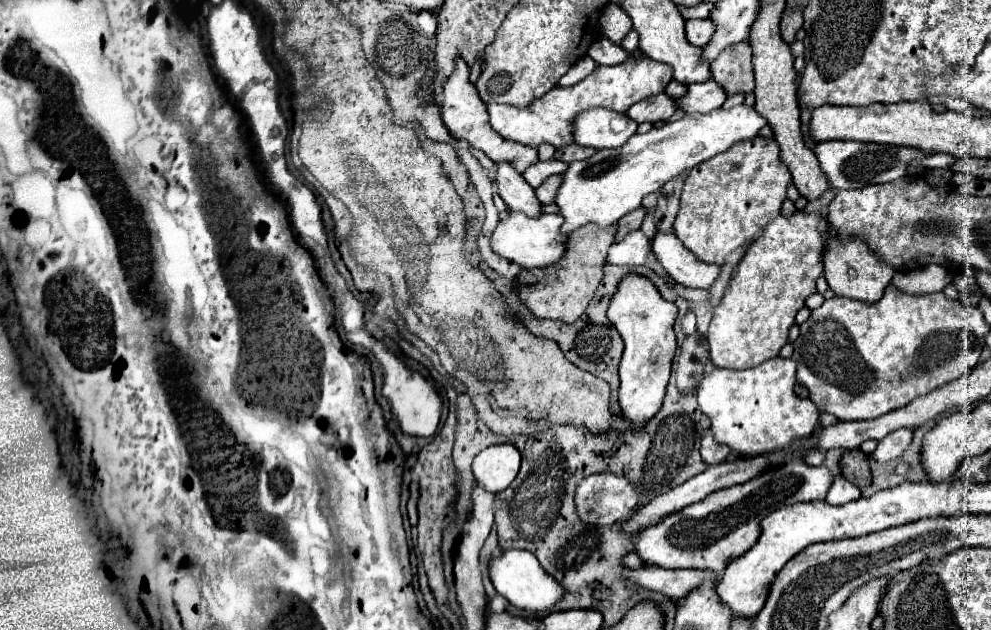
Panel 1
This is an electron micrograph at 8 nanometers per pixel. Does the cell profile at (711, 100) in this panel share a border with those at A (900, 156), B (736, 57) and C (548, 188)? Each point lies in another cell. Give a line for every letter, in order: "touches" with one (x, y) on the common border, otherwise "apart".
A: apart
B: touches (719, 86)
C: apart

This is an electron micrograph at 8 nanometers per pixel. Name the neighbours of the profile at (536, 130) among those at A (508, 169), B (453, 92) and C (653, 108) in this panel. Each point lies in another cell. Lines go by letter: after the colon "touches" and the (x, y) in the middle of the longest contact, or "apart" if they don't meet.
A: apart
B: touches (501, 135)
C: touches (642, 100)

